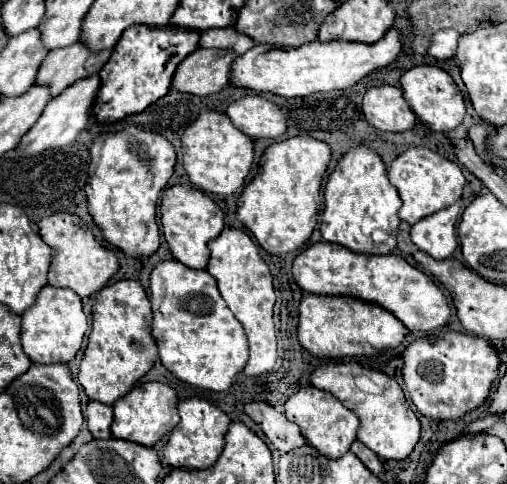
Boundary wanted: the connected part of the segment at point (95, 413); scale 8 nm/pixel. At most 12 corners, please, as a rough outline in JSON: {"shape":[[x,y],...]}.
{"shape":[[89,401],[87,419],[95,439],[111,437],[113,407]]}

